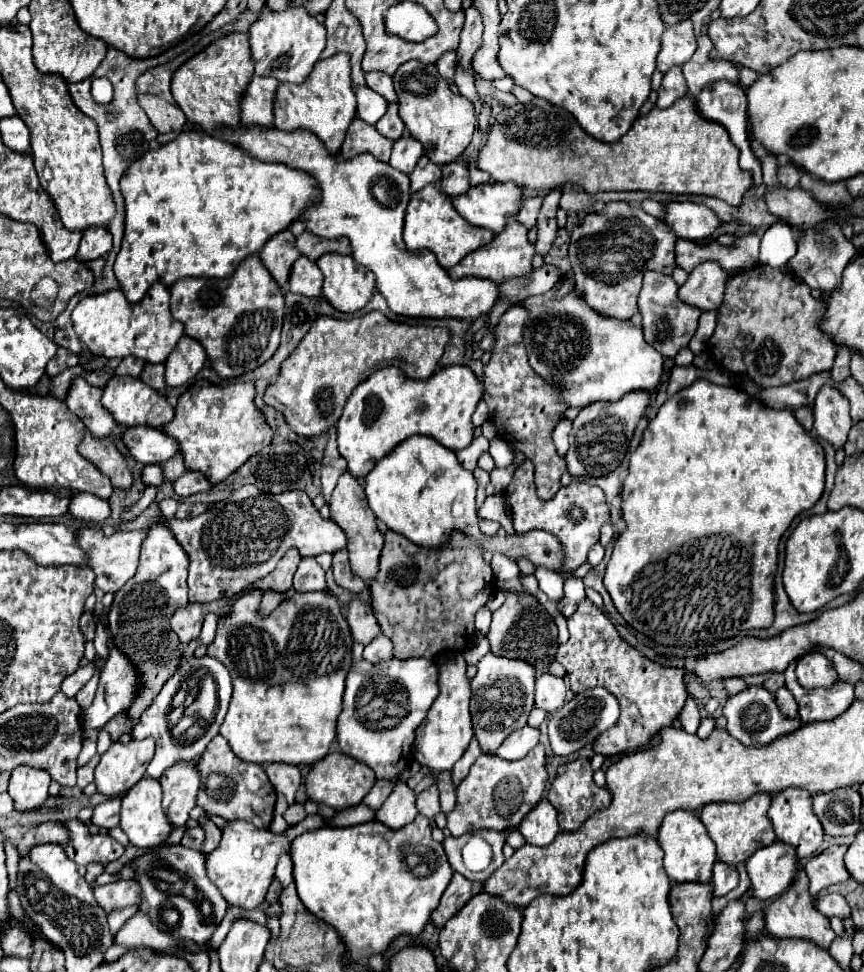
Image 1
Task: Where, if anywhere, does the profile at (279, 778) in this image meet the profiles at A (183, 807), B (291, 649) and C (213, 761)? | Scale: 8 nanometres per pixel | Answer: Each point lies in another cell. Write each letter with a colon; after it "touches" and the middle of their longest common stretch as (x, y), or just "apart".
A: apart
B: touches (282, 762)
C: touches (269, 780)

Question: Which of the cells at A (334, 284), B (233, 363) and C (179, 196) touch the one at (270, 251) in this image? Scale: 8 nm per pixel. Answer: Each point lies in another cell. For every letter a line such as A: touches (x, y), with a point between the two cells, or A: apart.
A: apart
B: touches (269, 272)
C: touches (271, 237)

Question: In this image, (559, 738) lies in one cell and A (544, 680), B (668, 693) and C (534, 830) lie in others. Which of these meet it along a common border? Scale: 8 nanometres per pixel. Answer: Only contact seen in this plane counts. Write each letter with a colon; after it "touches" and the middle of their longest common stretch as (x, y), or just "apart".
A: touches (557, 709)
B: touches (617, 702)
C: apart

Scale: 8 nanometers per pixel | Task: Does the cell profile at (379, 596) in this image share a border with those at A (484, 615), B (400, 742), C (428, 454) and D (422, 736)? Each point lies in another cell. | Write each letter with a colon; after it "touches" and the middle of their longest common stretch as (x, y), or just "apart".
A: touches (474, 620)
B: touches (415, 656)
C: touches (414, 543)
D: touches (454, 652)

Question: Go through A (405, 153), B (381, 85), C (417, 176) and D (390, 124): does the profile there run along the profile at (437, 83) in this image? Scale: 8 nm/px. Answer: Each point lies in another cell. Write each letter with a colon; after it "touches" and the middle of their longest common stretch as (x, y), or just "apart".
A: touches (419, 142)
B: touches (394, 89)
C: touches (431, 160)
D: touches (399, 116)

